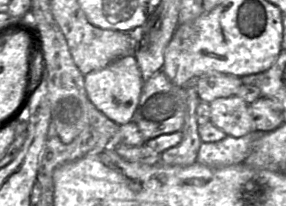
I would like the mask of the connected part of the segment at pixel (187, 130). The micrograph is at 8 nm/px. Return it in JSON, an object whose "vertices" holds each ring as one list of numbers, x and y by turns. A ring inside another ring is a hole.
{"vertices":[[195,83,186,85,187,108,182,126,180,143,161,153,161,163,164,165,188,166,196,162,199,147,202,143,198,133,196,108,199,103]]}

